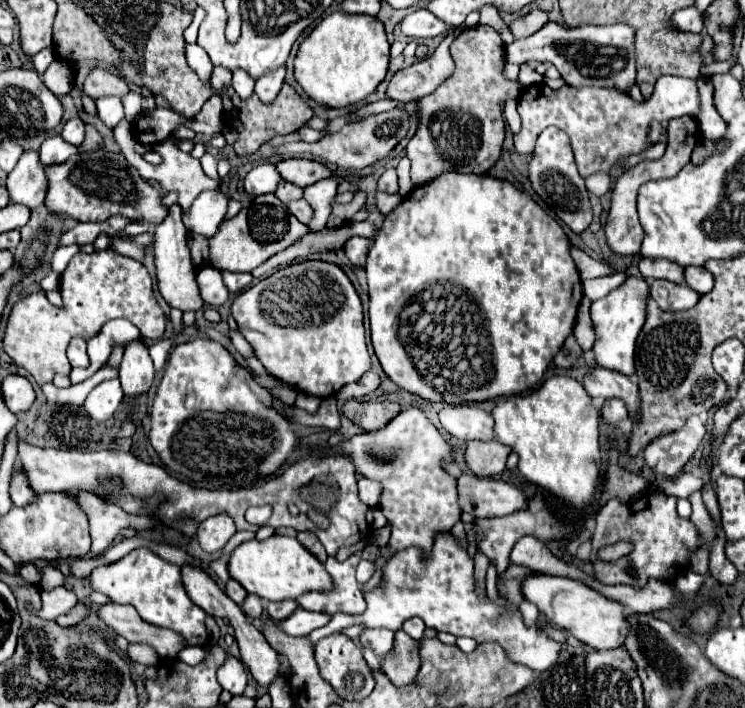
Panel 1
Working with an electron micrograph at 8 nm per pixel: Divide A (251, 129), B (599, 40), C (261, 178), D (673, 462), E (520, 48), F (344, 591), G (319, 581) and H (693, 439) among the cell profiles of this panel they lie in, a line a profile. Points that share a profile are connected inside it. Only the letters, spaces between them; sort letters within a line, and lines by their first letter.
A
B E
C
D H
F
G

